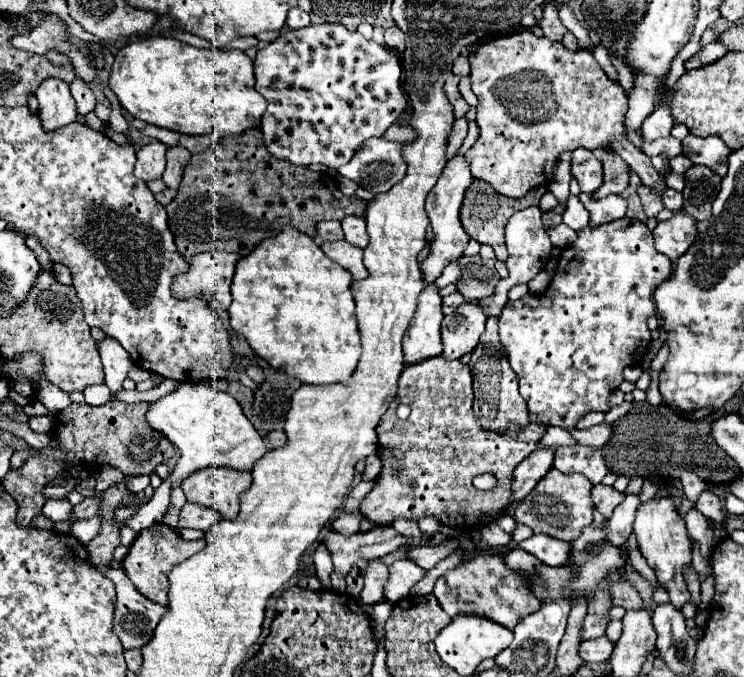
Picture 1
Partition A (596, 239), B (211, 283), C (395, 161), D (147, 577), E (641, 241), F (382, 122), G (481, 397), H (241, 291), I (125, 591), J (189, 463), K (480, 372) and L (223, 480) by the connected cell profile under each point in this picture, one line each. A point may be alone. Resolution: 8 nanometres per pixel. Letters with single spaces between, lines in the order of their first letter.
A E
B
C
D
F
G K
H
I
J
L

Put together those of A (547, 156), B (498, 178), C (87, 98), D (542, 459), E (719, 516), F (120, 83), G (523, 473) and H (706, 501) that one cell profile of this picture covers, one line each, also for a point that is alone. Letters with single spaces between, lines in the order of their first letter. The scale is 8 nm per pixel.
A B
C
D G
E H
F

